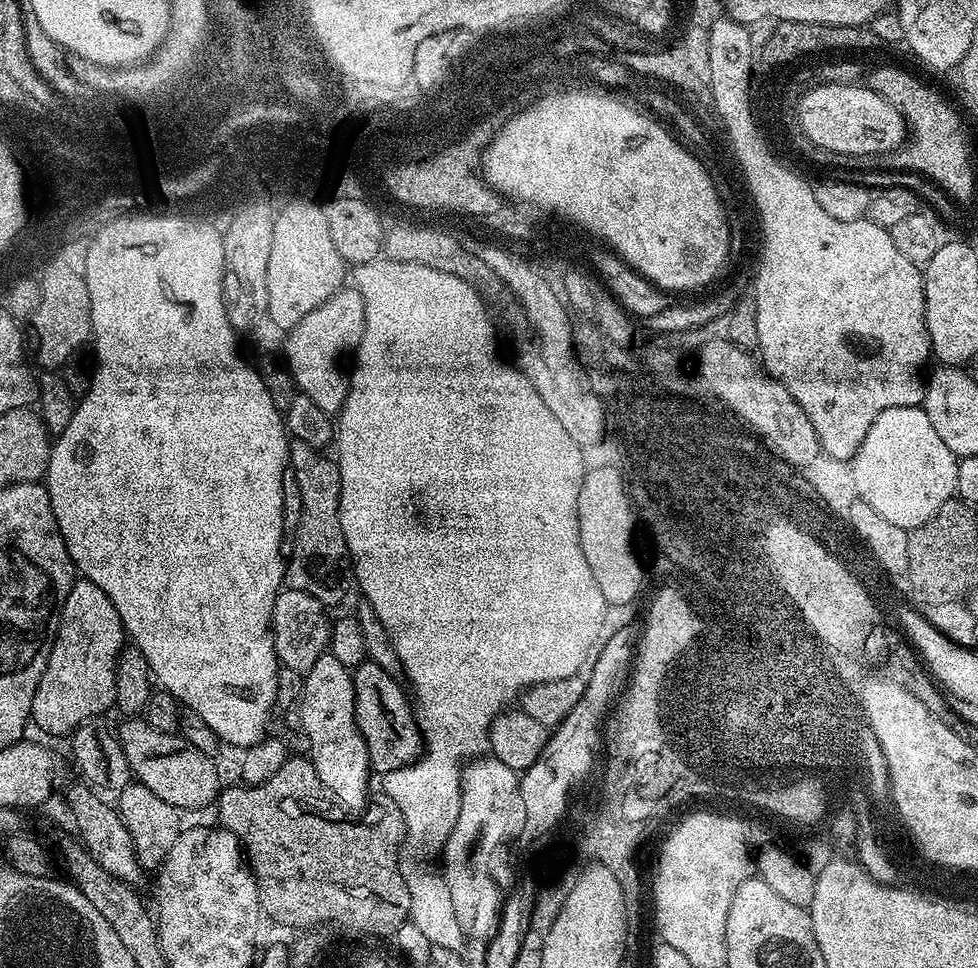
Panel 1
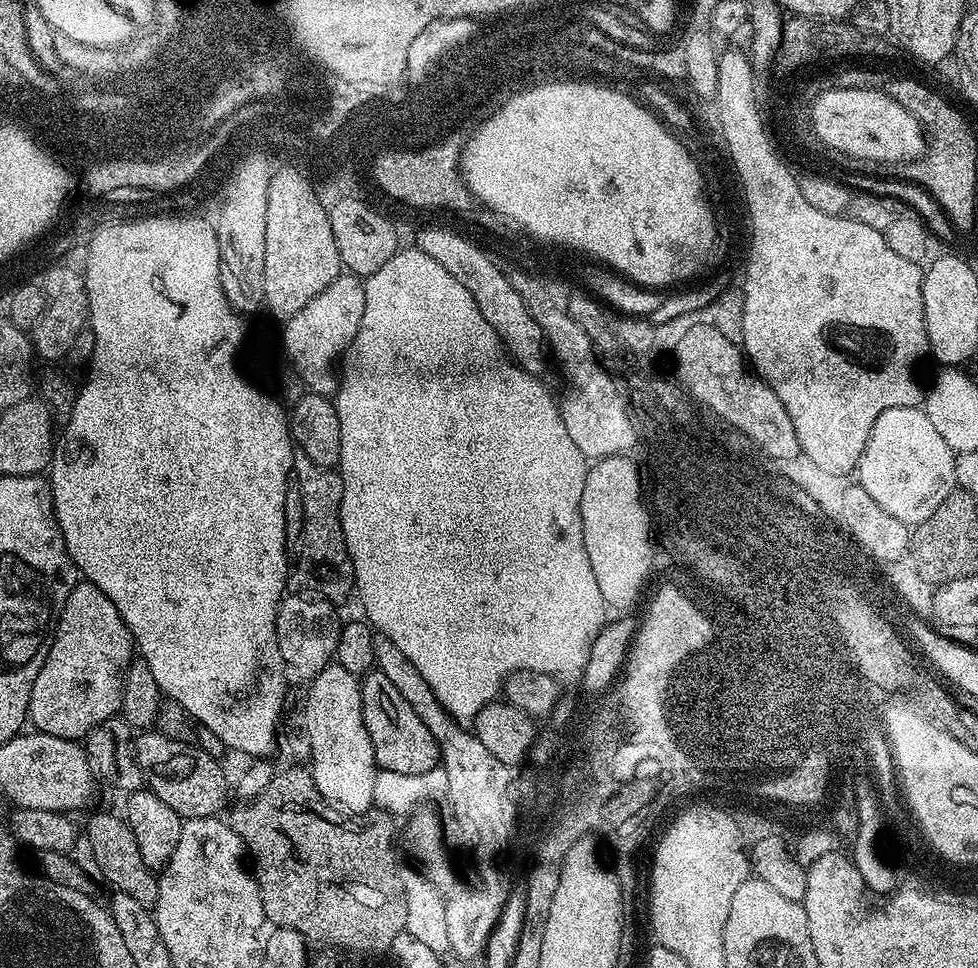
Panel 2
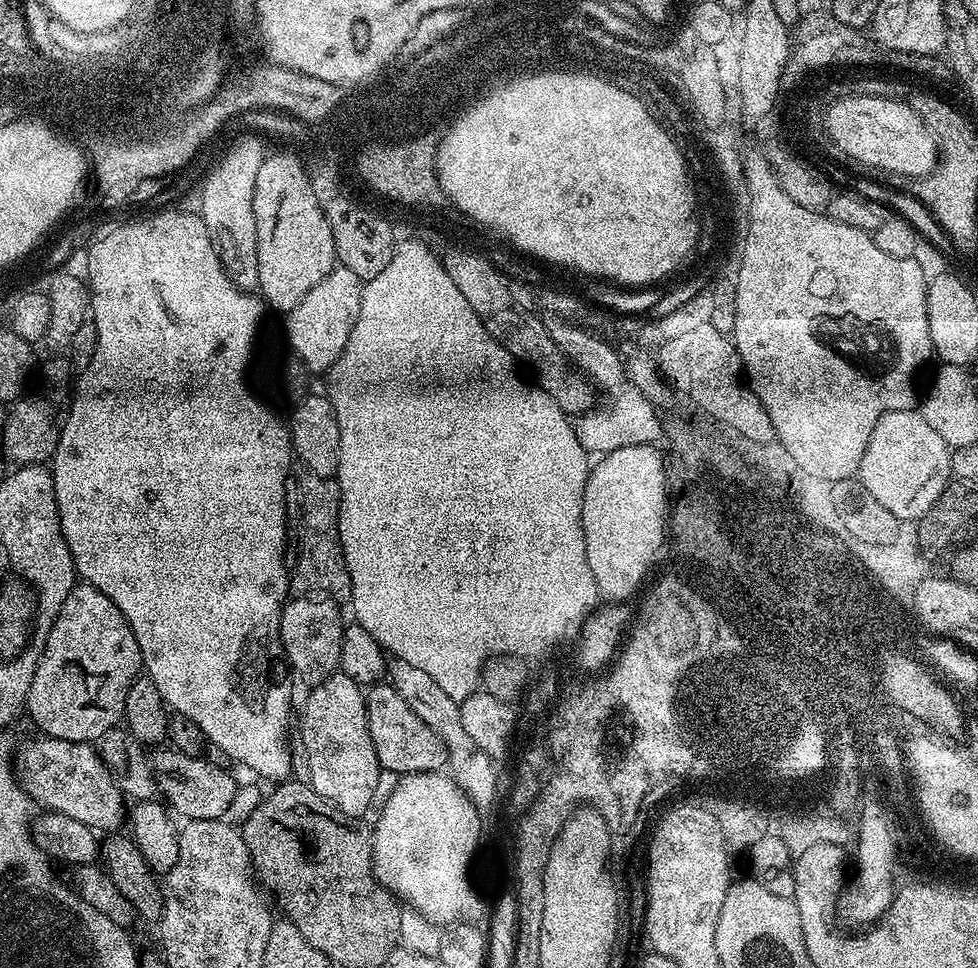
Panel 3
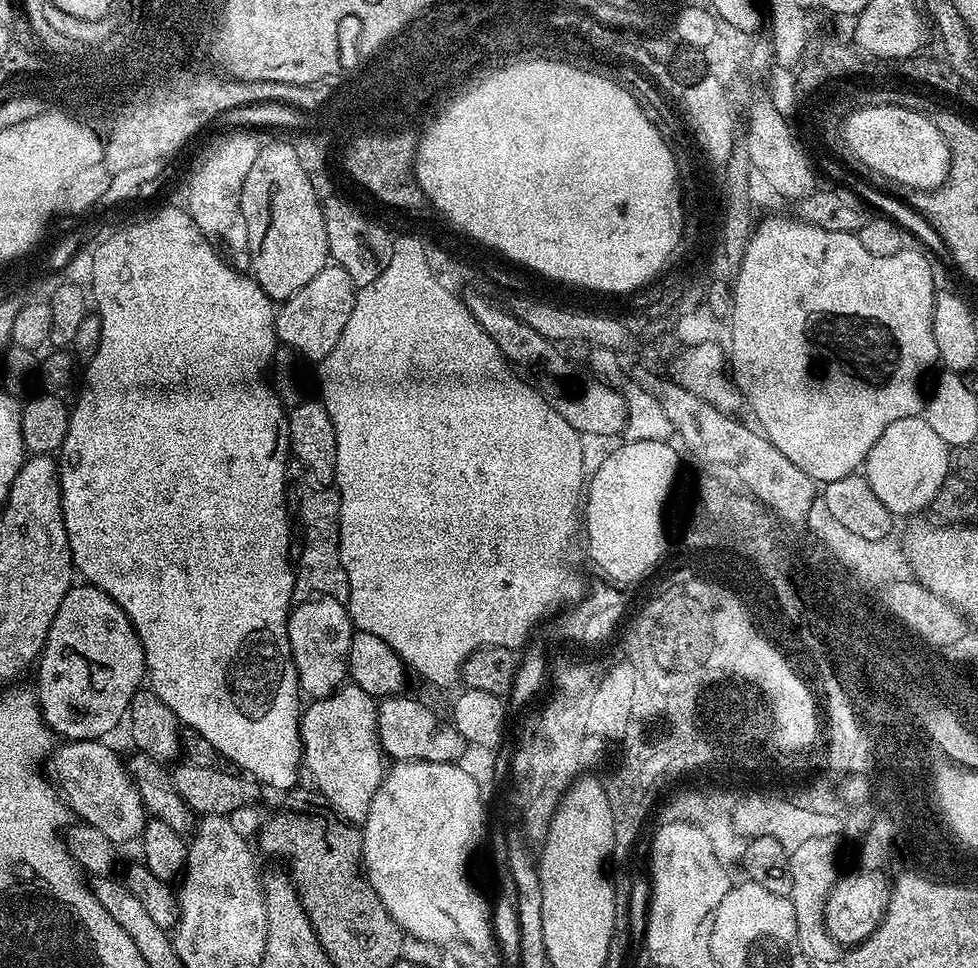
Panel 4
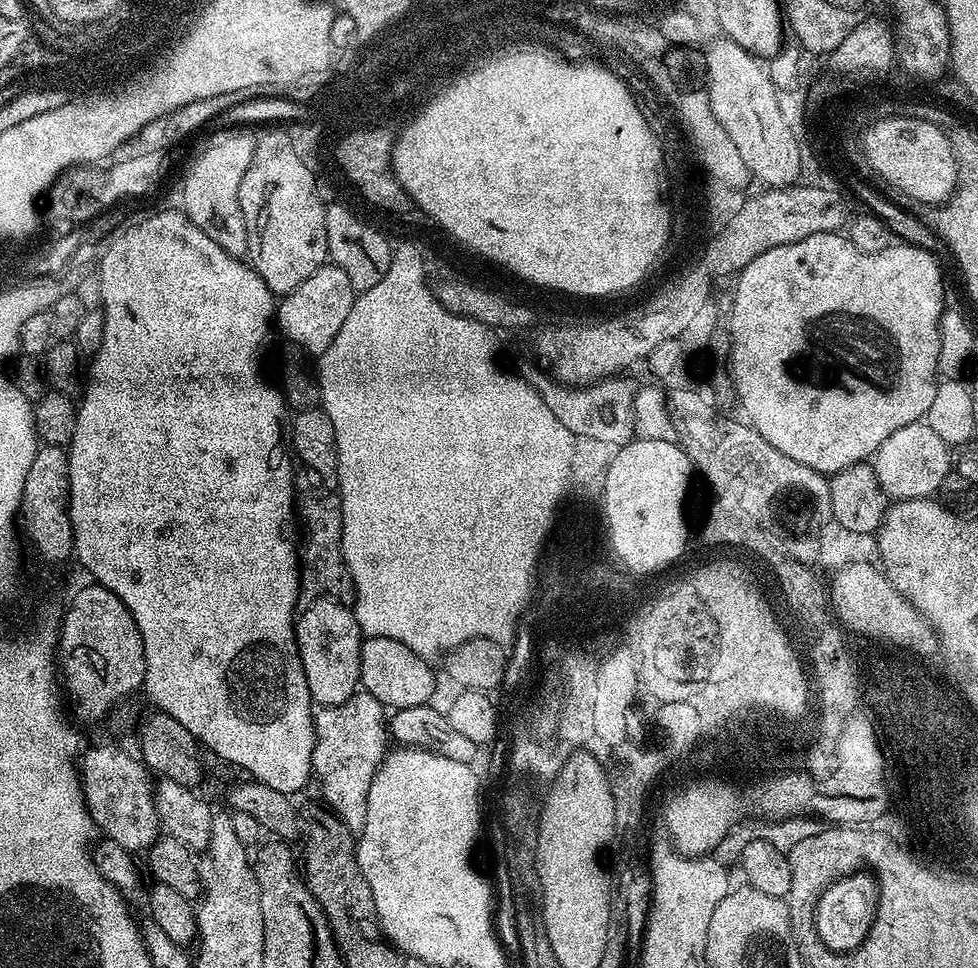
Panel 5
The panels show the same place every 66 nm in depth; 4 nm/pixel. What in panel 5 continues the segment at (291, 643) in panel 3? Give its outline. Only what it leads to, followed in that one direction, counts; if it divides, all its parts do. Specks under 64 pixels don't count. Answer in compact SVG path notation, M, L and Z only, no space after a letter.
M320 597L299 613L296 619L296 641L315 705L341 705L359 689L363 639L353 609L336 599Z

